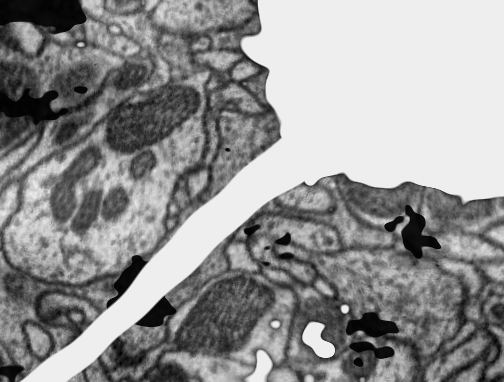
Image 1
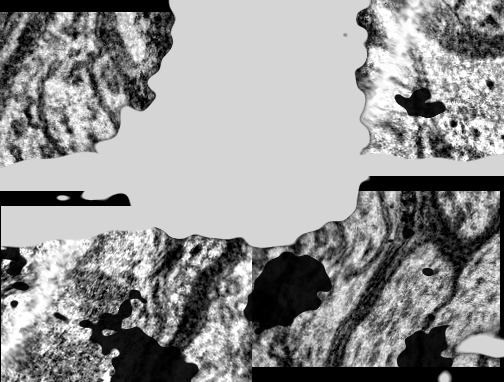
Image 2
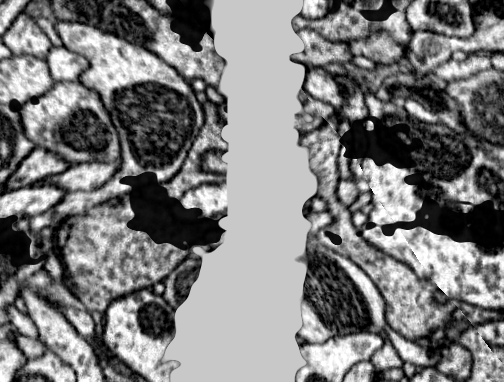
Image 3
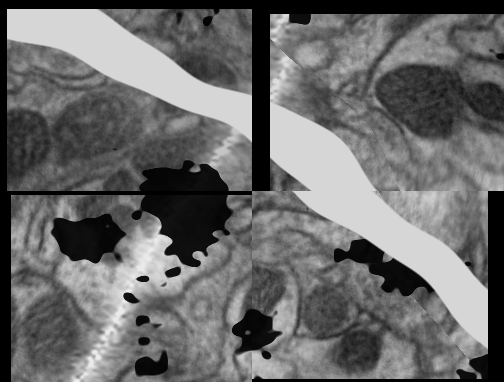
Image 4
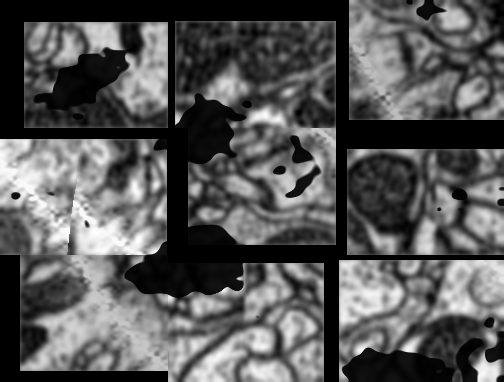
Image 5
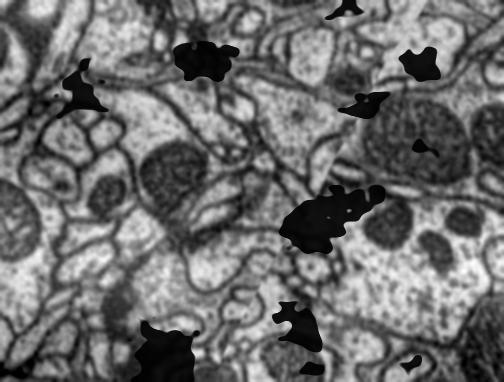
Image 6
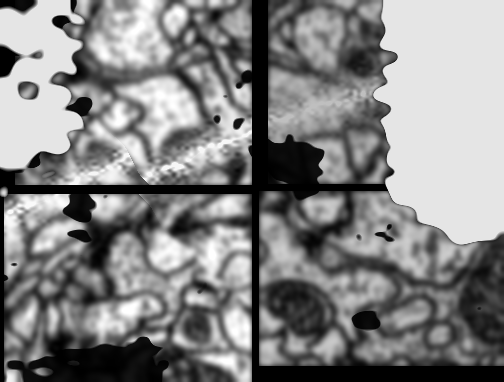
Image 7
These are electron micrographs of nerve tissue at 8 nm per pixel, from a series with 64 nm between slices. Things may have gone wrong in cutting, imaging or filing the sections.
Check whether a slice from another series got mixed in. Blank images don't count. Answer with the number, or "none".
2

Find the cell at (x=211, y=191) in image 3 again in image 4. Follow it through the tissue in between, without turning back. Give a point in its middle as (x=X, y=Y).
(x=339, y=235)

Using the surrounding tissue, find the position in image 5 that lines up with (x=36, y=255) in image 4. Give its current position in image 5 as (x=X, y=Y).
(x=58, y=54)

